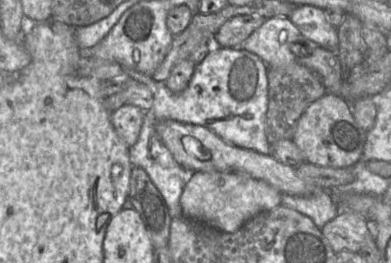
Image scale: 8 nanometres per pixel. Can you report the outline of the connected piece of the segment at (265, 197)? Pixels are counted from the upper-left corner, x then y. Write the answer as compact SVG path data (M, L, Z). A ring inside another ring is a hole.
M235 172L190 173L180 198L182 216L226 233L236 232L260 212L281 204L282 193L269 183Z

